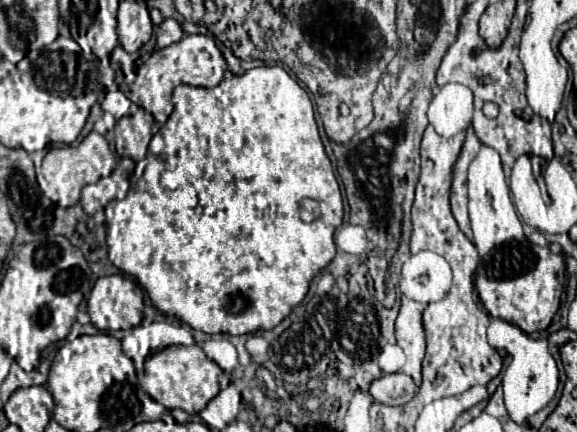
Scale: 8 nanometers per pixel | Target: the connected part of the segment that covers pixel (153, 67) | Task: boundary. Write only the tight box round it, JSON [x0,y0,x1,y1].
[129,34,227,124]

